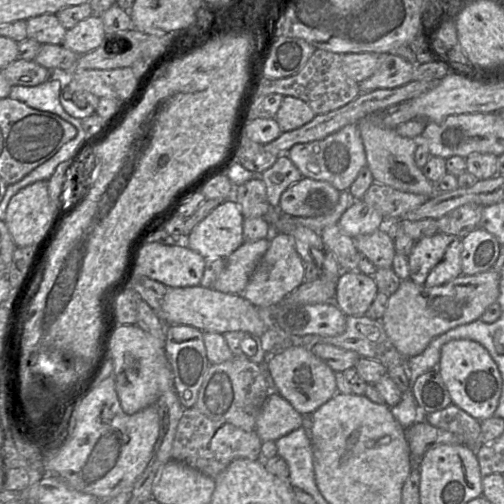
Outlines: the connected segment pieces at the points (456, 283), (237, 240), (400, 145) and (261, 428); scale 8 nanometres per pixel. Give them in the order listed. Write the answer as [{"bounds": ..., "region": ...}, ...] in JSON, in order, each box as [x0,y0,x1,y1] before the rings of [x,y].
[{"bounds":[381,269,500,357],"region":[[[489,269],[476,275],[460,275],[433,287],[401,280],[399,288],[388,297],[381,318],[385,332],[401,354],[413,357],[421,354],[437,336],[457,326],[480,319],[488,306],[497,302],[500,272]]]},{"bounds":[177,198,244,259],"region":[[[234,198],[214,208],[177,245],[184,245],[204,259],[227,258],[244,243],[244,217]]]},{"bounds":[358,117,439,198],"region":[[[368,117],[360,119],[358,127],[365,147],[367,166],[372,172],[375,183],[388,185],[402,192],[423,194],[429,198],[439,193],[436,184],[430,181],[416,165],[417,139],[403,137],[395,129],[378,126]]]},{"bounds":[255,392,303,442],"region":[[[277,392],[267,396],[255,424],[255,432],[262,442],[276,441],[302,427],[303,416]]]}]

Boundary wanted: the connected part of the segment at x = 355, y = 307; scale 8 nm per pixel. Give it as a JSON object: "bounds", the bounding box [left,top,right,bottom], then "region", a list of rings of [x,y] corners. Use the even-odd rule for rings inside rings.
{"bounds":[333,271,378,317],"region":[[[342,271],[333,302],[346,316],[360,317],[372,304],[378,288],[373,276],[356,271]]]}

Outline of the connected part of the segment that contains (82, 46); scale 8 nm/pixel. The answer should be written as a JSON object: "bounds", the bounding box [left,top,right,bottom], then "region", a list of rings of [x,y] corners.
{"bounds":[62,14,105,55],"region":[[[92,14],[66,31],[62,45],[78,55],[84,55],[98,48],[105,35],[102,19]]]}

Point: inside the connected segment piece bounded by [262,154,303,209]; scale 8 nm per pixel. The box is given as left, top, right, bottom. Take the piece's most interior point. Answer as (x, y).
(283, 173)

